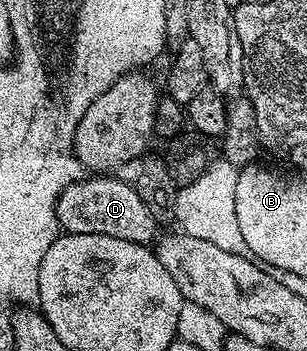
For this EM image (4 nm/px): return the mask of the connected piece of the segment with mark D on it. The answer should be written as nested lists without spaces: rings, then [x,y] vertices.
[[[89,174],[69,184],[57,199],[57,223],[62,233],[107,234],[127,242],[152,245],[158,239],[159,222],[151,216],[129,180],[116,180],[113,174]]]

